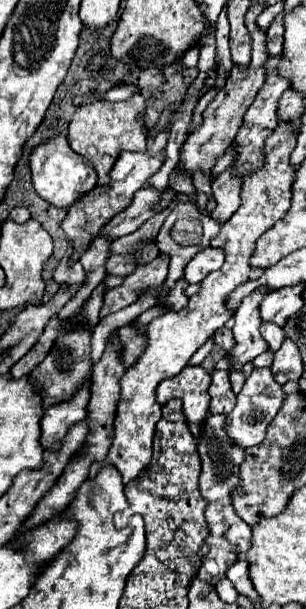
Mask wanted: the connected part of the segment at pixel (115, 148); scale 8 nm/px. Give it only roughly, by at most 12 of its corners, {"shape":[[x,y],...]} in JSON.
{"shape":[[145,98],[91,102],[67,140],[101,186],[123,150],[145,150]]}

